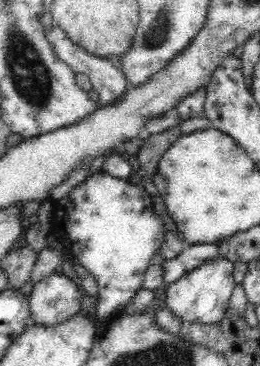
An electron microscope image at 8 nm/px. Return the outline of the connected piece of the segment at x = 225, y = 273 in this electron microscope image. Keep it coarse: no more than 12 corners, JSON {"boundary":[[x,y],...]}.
{"boundary":[[204,260],[165,288],[184,323],[215,325],[229,310],[233,263]]}

